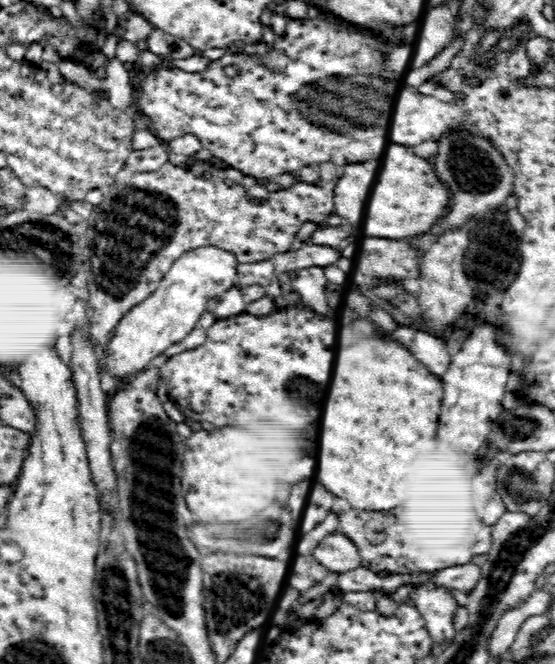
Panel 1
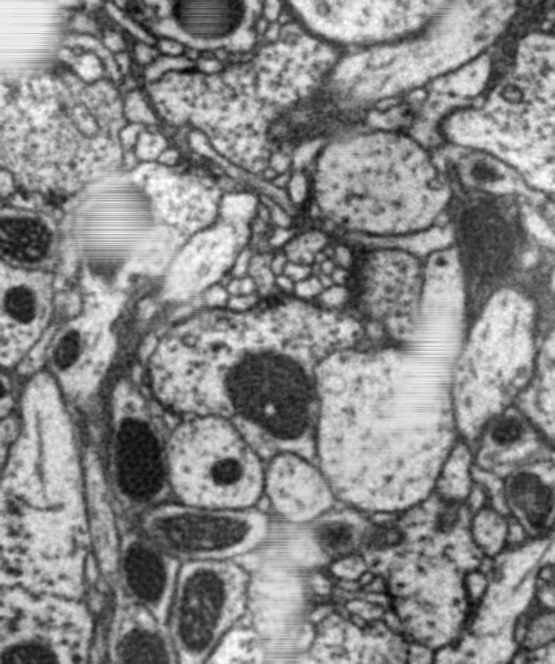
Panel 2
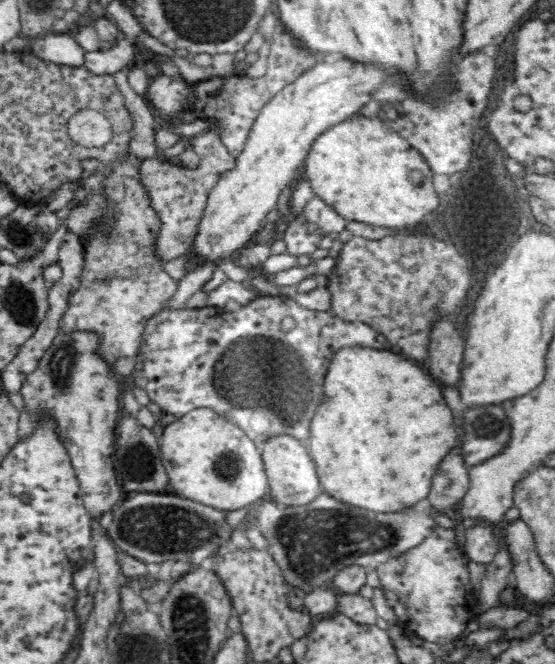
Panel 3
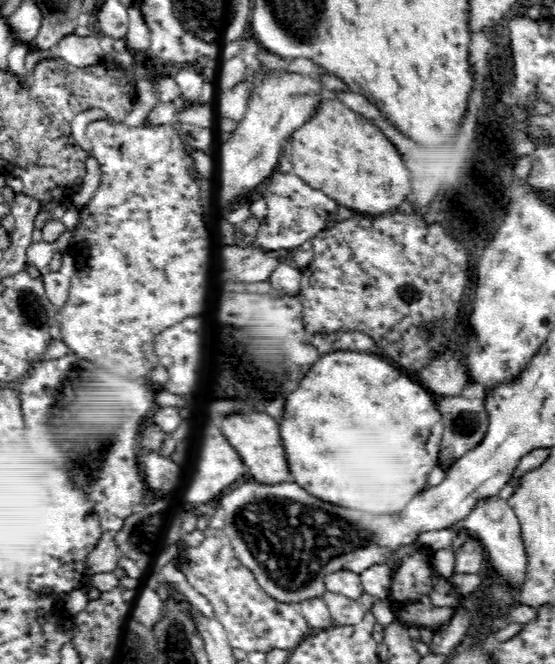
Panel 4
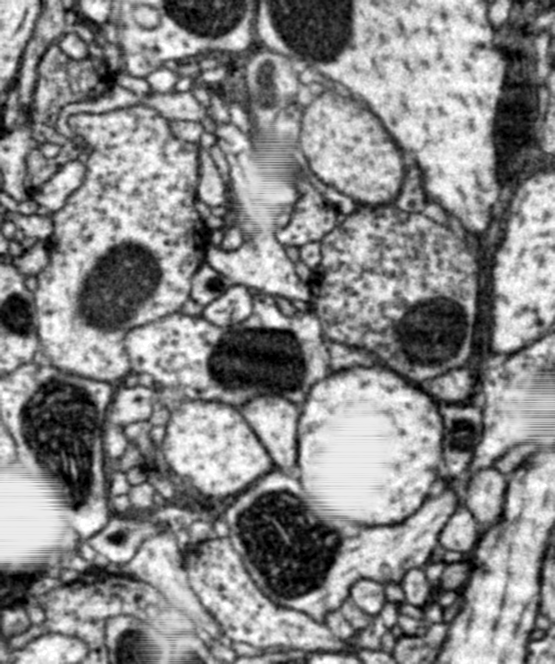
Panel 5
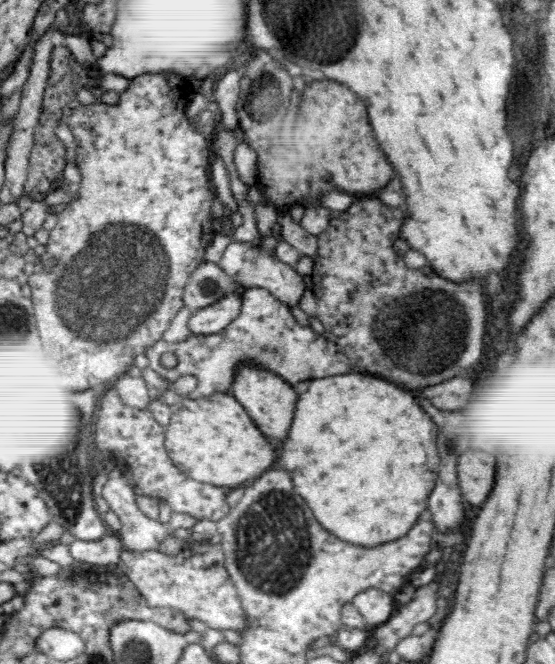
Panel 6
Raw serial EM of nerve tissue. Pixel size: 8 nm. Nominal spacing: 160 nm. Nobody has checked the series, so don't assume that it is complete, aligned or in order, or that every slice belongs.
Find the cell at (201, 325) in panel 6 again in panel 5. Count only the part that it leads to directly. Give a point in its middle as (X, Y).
(236, 305)

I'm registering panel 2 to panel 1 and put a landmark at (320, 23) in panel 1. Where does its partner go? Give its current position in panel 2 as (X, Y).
(311, 20)

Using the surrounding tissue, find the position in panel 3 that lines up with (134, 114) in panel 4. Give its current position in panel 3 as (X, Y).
(119, 111)

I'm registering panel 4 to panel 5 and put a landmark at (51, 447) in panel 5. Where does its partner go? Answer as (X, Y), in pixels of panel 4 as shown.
(69, 450)

